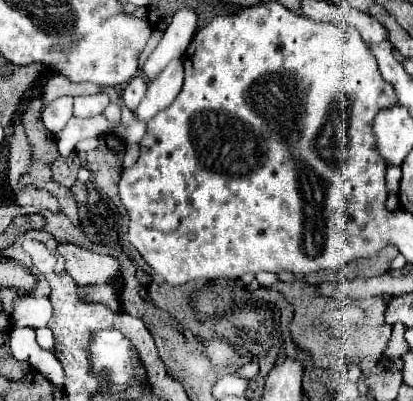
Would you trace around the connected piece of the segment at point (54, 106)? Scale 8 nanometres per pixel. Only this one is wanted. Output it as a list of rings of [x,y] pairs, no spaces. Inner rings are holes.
[[[58,98],[44,106],[42,122],[50,132],[58,132],[72,118],[72,98]]]

